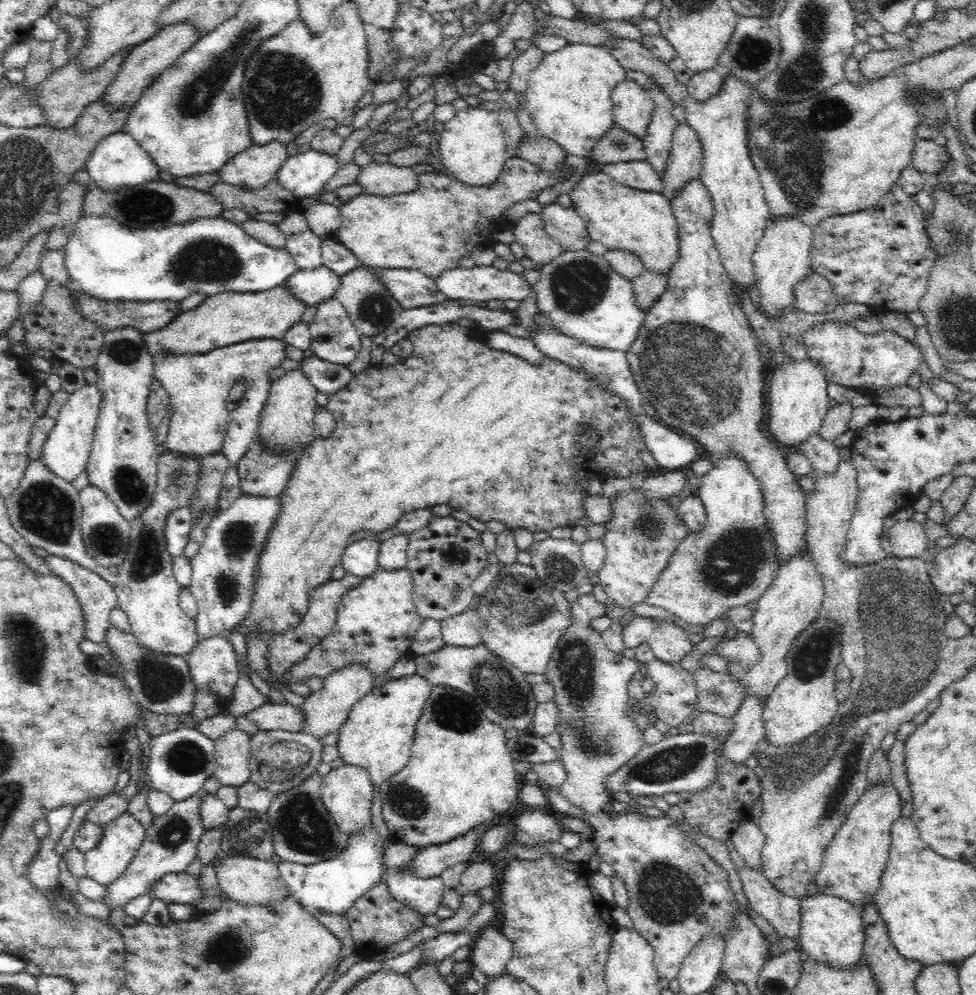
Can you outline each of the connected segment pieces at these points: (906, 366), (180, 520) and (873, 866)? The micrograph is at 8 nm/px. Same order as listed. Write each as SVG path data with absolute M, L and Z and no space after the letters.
M839 321L816 322L803 334L807 356L824 369L827 380L840 386L871 393L890 390L906 384L906 380L922 366L923 354L916 343L882 329L878 334L864 334L850 323Z
M176 508L174 512L168 514L164 529L167 550L172 555L172 558L184 554L189 542L192 525L193 518L189 508Z
M890 780L870 784L826 847L822 866L813 879L817 893L840 897L860 909L869 897L875 897L889 859L890 831L892 823L900 816L900 800Z

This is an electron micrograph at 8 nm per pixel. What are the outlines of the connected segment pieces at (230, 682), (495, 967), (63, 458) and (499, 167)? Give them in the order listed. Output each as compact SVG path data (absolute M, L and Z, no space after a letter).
M220 634L195 643L187 661L196 688L209 690L218 699L233 696L239 673L228 636Z
M484 926L471 944L472 966L477 966L488 979L504 974L512 957L512 943L496 932L492 926Z
M86 384L80 390L73 392L58 412L56 424L40 452L44 457L46 469L60 477L61 480L72 483L78 475L85 473L100 404L102 404L102 395L100 395L98 387L95 384Z
M470 106L444 123L438 143L438 160L452 178L466 186L485 187L501 179L507 161L506 141L496 111Z

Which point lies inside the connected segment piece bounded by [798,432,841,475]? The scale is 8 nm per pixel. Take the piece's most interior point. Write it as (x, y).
(824, 456)

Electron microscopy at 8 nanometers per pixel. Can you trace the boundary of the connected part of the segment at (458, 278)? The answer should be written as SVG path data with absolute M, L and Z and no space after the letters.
M474 265L472 268L464 269L460 266L454 270L446 270L435 278L438 290L448 299L455 301L477 300L487 302L488 300L526 300L532 294L533 287L526 281L522 274L514 273L508 269L498 270L492 265Z

